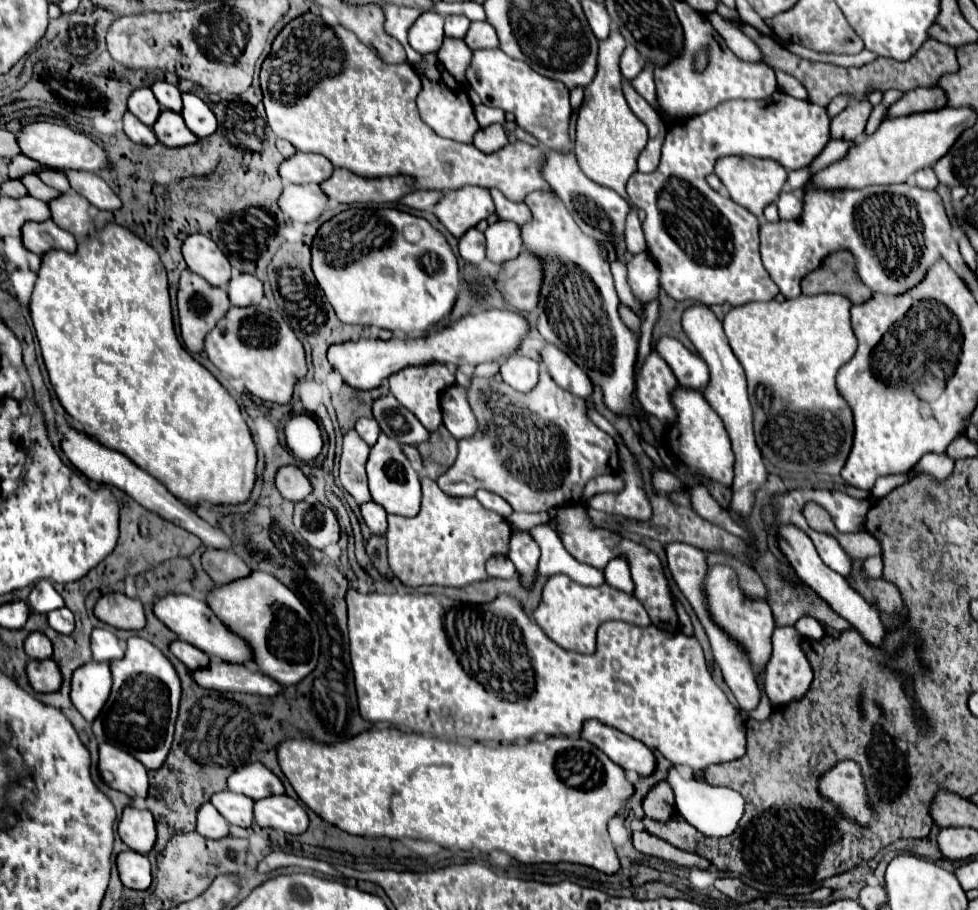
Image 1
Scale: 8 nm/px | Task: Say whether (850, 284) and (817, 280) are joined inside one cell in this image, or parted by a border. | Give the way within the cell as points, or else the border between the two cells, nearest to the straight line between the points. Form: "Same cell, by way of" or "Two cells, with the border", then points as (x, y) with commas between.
Same cell, by way of (833, 281)

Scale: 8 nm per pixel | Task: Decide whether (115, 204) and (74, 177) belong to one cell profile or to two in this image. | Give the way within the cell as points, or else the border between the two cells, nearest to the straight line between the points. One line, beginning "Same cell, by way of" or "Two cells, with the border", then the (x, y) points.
Same cell, by way of (98, 201)

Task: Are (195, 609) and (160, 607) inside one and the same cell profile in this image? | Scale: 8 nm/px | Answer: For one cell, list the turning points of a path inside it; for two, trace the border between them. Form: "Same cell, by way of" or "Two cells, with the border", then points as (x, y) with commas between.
Same cell, by way of (167, 614)

